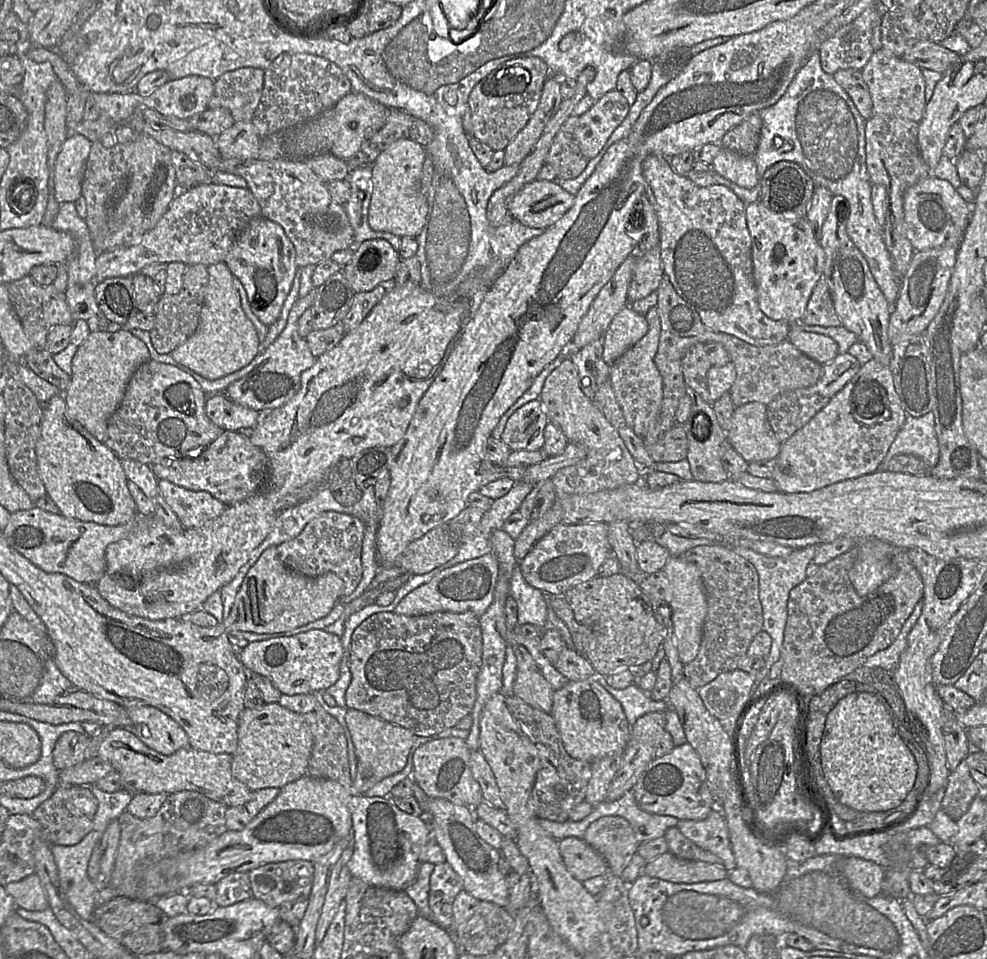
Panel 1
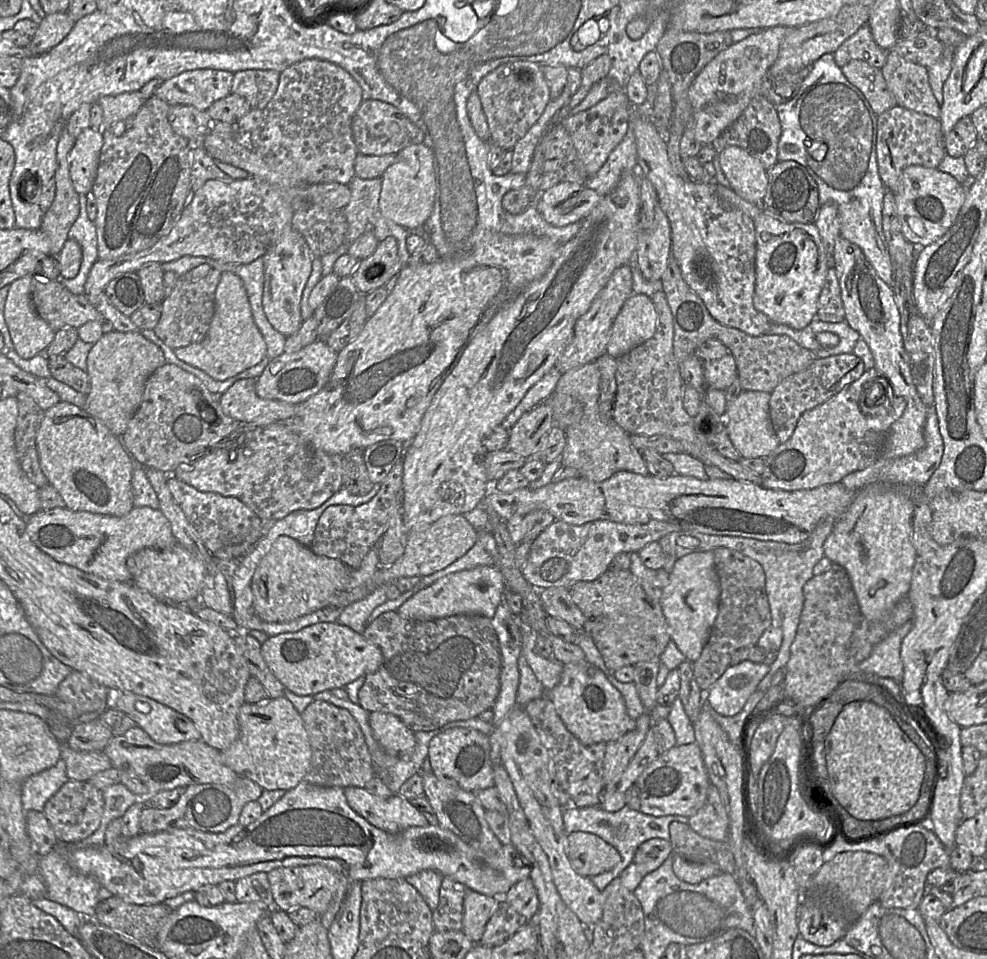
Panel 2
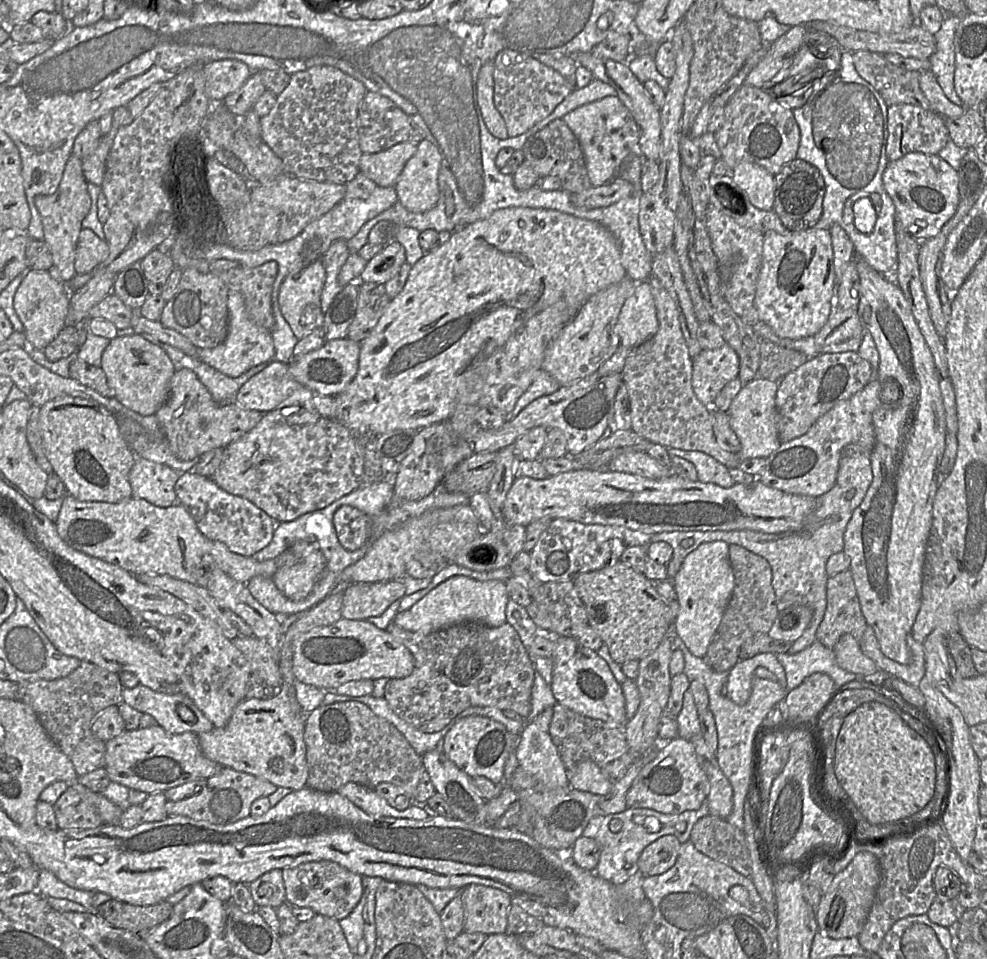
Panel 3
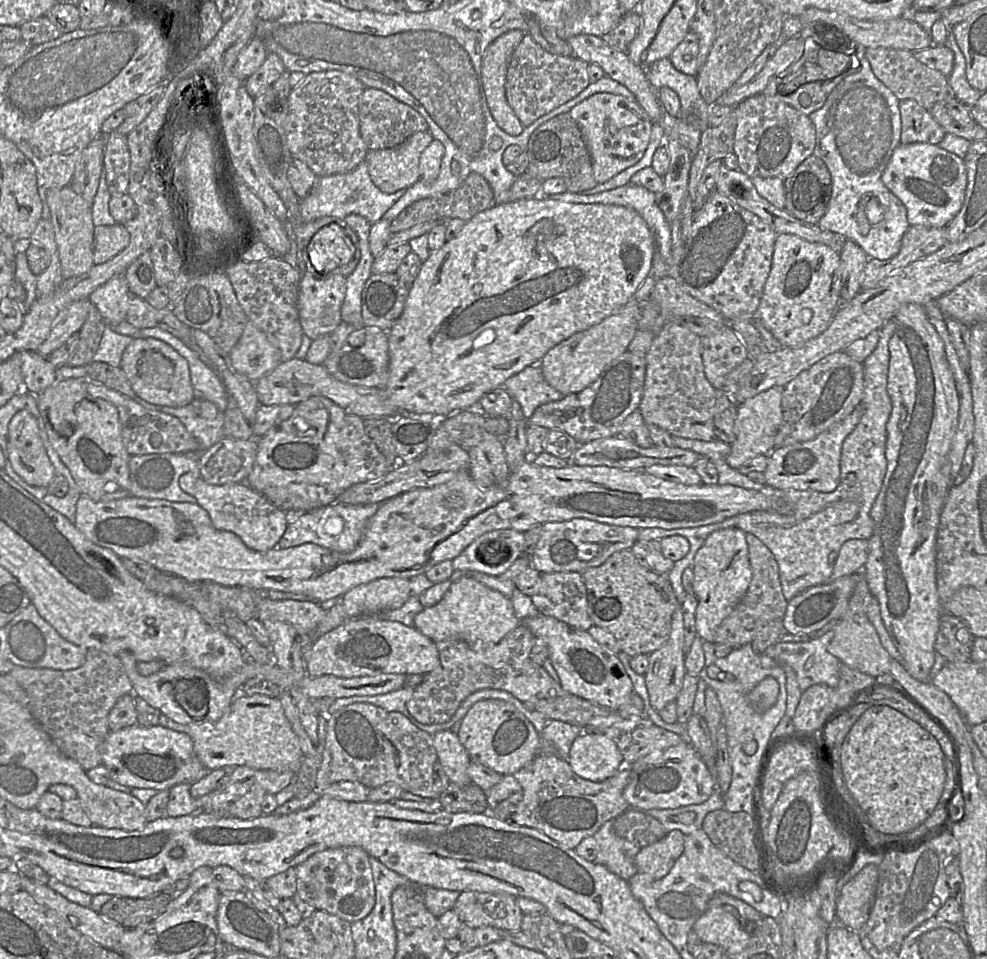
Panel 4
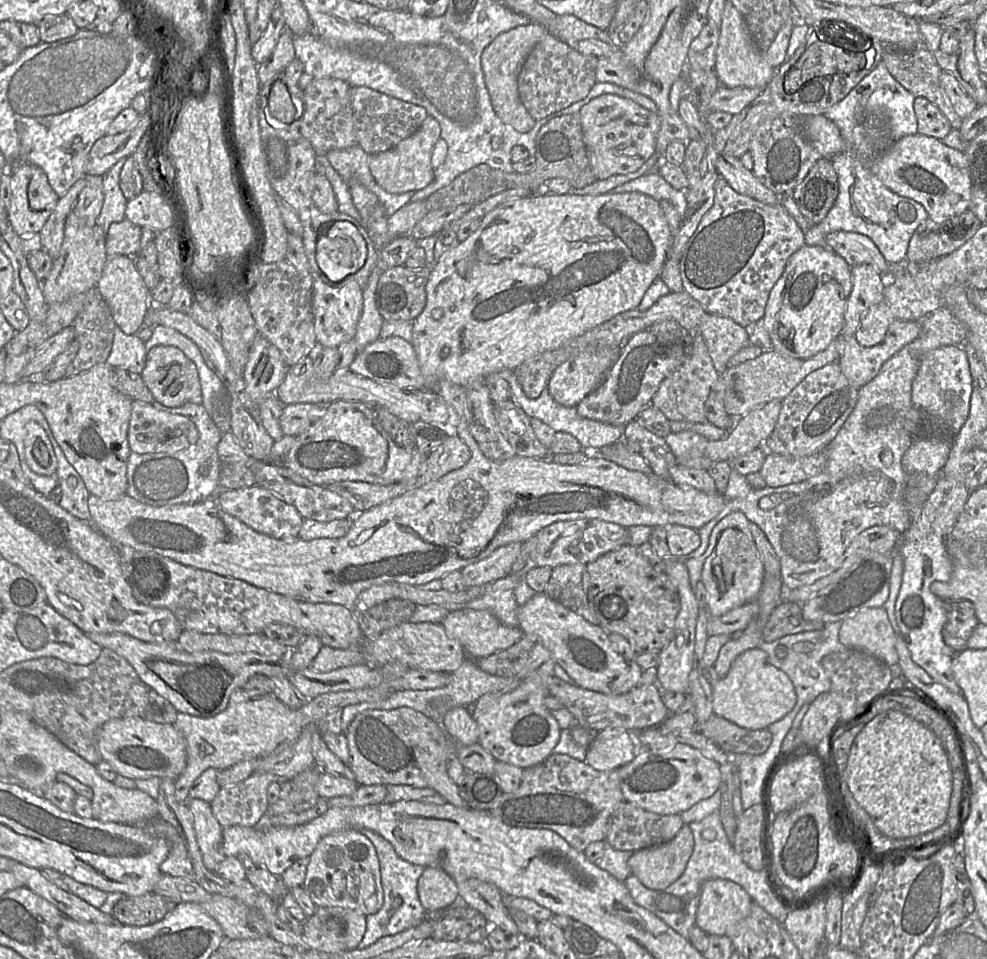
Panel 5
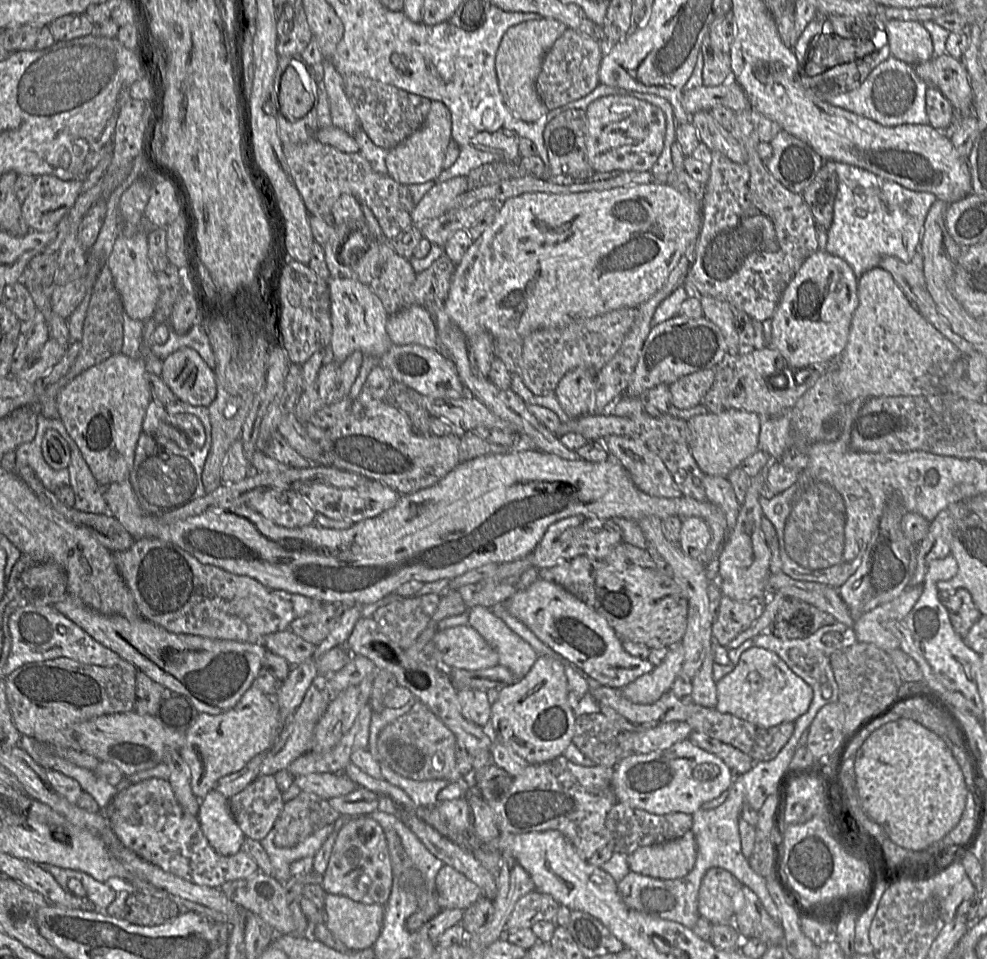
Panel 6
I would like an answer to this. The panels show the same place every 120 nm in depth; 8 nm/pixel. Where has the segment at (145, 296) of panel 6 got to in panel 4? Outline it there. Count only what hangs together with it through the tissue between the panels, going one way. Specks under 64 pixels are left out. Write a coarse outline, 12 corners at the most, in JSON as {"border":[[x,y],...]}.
{"border":[[119,275],[99,286],[89,300],[107,325],[126,321],[132,296]]}

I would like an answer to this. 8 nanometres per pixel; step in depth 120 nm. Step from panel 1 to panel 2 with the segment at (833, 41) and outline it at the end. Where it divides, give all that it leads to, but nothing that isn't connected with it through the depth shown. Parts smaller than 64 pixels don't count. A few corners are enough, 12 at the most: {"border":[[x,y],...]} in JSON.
{"border":[[868,24],[833,53],[839,67],[857,59],[882,68],[888,50]]}

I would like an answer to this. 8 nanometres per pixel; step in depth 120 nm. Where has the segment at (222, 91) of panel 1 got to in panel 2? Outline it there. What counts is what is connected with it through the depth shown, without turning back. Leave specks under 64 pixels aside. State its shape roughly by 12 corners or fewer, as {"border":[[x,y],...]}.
{"border":[[246,69],[234,73],[231,93],[264,109],[280,72]]}

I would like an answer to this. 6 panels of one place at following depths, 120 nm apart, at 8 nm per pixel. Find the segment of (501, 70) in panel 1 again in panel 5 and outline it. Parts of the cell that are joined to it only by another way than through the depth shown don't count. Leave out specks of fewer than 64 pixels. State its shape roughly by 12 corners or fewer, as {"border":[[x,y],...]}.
{"border":[[547,33],[518,75],[538,121],[584,99],[598,60]]}

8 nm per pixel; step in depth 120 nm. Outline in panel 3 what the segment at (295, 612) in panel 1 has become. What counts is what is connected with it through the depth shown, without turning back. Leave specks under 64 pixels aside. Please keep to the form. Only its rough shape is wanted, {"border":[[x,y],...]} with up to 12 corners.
{"border":[[297,542],[271,579],[284,596],[310,594],[326,565],[319,548]]}

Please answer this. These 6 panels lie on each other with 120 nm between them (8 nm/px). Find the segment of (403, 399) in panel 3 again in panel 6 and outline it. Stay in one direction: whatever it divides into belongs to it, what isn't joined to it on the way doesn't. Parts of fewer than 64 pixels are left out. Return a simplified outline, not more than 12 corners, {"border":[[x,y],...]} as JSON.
{"border":[[699,194],[499,204],[443,306],[521,339],[661,289]]}

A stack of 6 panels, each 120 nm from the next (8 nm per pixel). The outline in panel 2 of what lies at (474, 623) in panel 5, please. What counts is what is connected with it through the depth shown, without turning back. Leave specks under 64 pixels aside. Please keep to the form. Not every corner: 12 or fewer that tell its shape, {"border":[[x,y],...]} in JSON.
{"border":[[496,565],[449,574],[399,609],[410,620],[491,619],[505,598]]}

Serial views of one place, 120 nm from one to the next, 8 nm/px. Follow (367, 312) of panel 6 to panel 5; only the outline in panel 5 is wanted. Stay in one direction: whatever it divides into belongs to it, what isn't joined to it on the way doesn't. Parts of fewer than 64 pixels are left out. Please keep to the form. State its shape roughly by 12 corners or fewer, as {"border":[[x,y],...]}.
{"border":[[313,275],[316,340],[338,347],[354,338],[363,309],[355,280]]}

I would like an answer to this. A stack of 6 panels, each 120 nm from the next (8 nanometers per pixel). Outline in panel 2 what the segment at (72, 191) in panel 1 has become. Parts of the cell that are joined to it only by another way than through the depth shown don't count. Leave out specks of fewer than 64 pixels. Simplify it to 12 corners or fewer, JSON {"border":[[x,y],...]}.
{"border":[[88,127],[68,162],[79,195],[92,190],[103,134]]}

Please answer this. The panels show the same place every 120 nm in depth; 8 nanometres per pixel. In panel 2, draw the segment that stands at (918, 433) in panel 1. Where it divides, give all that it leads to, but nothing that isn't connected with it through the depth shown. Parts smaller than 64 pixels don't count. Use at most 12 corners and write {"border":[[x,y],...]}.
{"border":[[927,413],[925,446],[900,458],[880,457],[841,483],[924,486],[939,467],[944,442],[937,414]]}

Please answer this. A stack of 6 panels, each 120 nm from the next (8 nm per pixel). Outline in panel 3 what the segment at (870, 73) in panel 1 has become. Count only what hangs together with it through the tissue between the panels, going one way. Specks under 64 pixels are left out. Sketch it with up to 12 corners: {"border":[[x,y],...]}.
{"border":[[931,70],[920,72],[930,110],[946,119],[969,109],[947,98]]}

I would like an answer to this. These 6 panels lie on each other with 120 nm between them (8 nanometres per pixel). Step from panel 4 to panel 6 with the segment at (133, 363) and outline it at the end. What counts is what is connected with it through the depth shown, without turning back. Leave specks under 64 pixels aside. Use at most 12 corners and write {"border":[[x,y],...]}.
{"border":[[194,349],[167,356],[160,376],[180,402],[208,407],[215,371]]}

